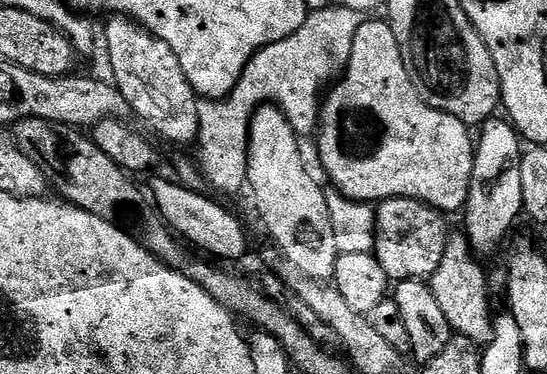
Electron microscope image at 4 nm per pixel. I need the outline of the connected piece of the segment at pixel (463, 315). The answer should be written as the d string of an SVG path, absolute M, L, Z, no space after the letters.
M453 234L446 245L446 253L442 253L442 261L438 269L434 269L430 286L434 297L438 297L438 305L442 305L442 313L446 313L446 321L450 321L456 335L464 335L473 339L478 345L487 345L492 341L492 324L494 310L492 299L488 296L488 275L479 263L477 252L463 234Z

